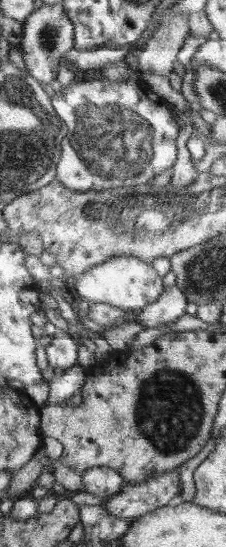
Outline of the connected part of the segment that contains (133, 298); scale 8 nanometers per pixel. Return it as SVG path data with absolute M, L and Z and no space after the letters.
M133 256L109 258L102 265L95 266L77 280L77 294L92 303L105 303L127 312L138 312L159 300L165 292L163 278L157 274L151 263Z

